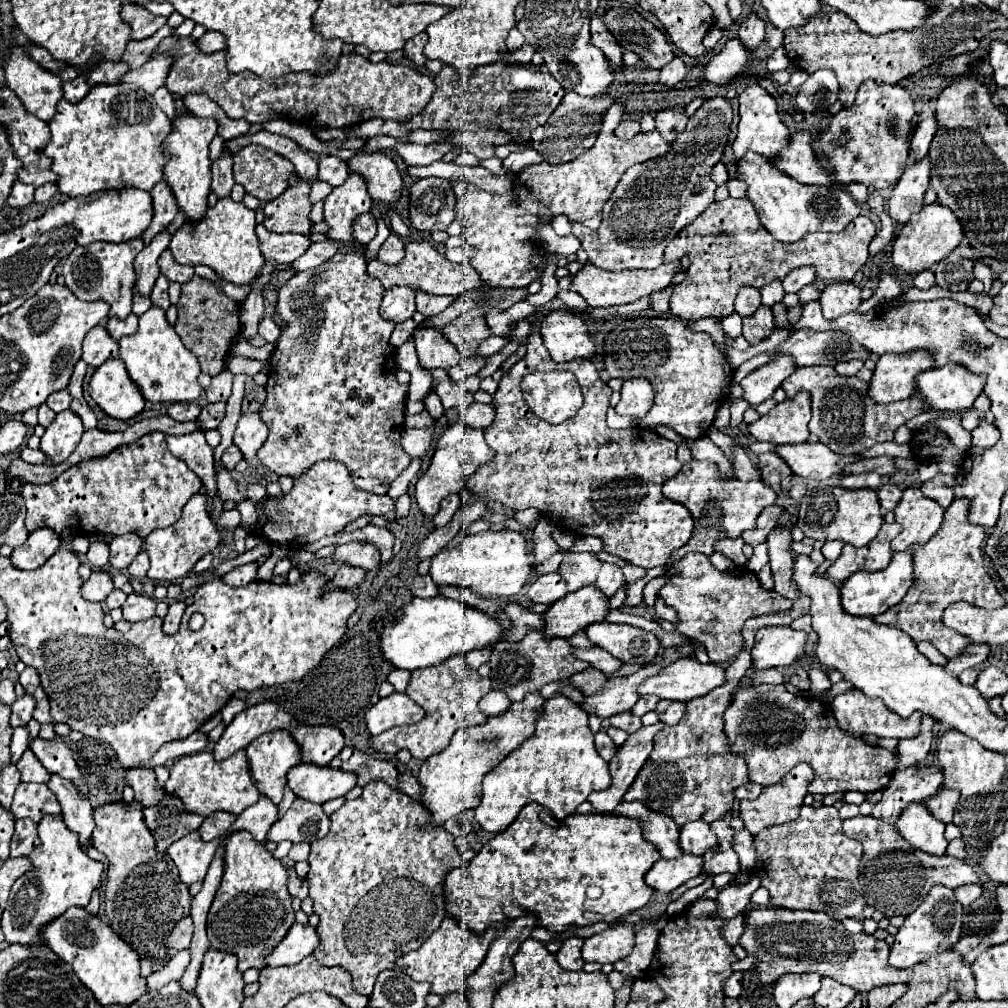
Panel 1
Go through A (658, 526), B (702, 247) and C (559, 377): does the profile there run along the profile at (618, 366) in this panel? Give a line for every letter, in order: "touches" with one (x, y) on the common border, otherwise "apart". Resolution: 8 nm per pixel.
A: touches (647, 428)
B: touches (680, 318)
C: apart

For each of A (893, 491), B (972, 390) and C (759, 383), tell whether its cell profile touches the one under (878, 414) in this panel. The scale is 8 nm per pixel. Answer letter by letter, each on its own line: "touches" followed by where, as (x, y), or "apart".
A: apart
B: touches (922, 398)
C: touches (787, 377)

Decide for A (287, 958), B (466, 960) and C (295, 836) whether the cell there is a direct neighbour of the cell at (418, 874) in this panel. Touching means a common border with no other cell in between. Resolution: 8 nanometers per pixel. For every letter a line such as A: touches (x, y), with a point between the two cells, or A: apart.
A: touches (319, 940)
B: touches (422, 944)
C: touches (327, 831)

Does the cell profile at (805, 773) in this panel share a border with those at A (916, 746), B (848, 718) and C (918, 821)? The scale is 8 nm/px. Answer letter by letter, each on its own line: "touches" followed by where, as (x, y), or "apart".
A: apart
B: apart
C: apart

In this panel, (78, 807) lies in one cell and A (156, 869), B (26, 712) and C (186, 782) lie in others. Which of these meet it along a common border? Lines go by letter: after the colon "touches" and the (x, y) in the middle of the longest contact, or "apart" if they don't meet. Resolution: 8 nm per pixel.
A: touches (94, 825)
B: apart
C: apart

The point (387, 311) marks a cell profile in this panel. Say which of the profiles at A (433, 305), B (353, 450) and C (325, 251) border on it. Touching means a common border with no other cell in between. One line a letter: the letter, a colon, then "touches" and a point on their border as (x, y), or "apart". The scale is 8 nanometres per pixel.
A: touches (415, 302)
B: touches (379, 311)
C: apart

